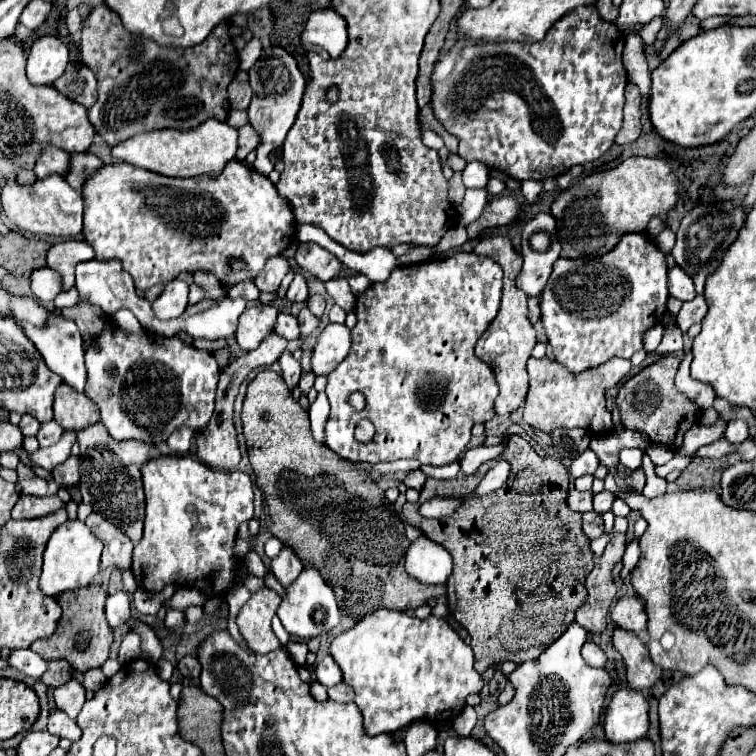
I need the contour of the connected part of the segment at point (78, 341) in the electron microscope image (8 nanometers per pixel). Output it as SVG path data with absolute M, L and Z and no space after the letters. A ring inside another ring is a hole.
M54 312L54 318L50 322L46 322L46 326L30 326L30 322L20 322L20 328L26 334L26 338L30 338L30 342L34 342L34 346L42 354L46 366L52 372L60 374L60 378L66 384L70 384L74 390L84 392L86 366L84 366L84 346L82 346L82 336L78 332L78 326L70 318L64 318L60 312Z

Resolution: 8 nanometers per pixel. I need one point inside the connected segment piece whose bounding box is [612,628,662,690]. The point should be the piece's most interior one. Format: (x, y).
(641, 672)

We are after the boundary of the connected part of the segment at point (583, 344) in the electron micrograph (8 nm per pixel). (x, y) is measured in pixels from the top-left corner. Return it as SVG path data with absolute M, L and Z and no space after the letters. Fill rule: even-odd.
M624 234L620 244L602 258L558 258L550 282L540 294L540 310L554 358L572 372L584 372L614 356L630 358L636 350L642 350L644 332L662 320L666 300L666 254L644 234Z

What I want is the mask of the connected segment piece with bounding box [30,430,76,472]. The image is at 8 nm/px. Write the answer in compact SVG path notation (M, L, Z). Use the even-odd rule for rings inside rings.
M64 430L62 438L50 446L50 448L40 448L36 452L30 454L30 458L34 460L34 464L42 466L44 470L52 472L54 466L58 466L60 462L64 462L70 456L70 448L76 442L76 432L74 430Z

